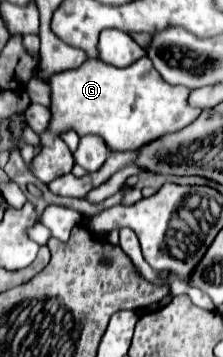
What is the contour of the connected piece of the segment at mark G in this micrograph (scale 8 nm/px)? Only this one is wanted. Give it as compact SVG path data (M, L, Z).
M148 57L138 59L130 67L118 69L100 59L88 59L78 69L58 73L50 79L52 89L52 135L74 129L80 137L98 135L110 151L136 151L168 133L176 133L190 125L202 109L190 107L190 91L186 87L168 85Z

